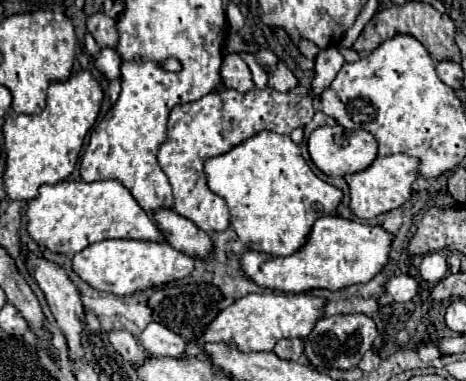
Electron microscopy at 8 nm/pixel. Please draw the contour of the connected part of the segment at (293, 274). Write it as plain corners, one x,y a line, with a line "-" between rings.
338,216
318,218
300,250
290,256
268,256
258,250
246,250
240,256
242,272
258,286
282,292
308,292
316,288
340,290
350,284
368,282
388,262
392,236
380,226
368,226

